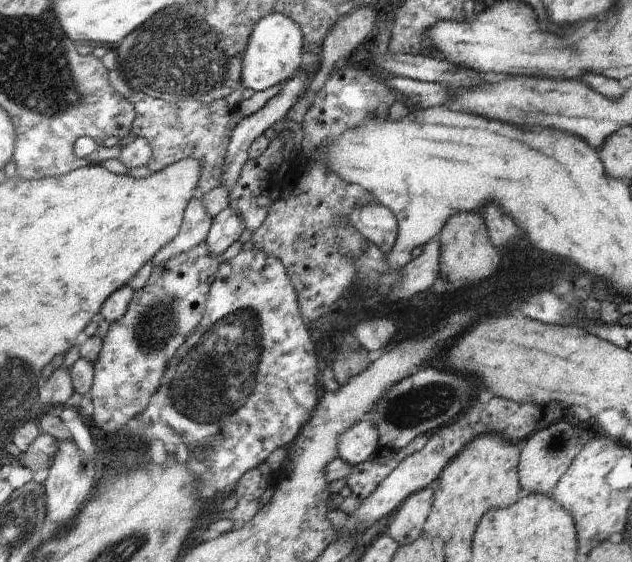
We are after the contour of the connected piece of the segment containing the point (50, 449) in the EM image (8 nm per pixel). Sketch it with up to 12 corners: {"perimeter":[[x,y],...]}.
{"perimeter":[[43,431],[20,452],[20,475],[49,469],[56,438]]}

